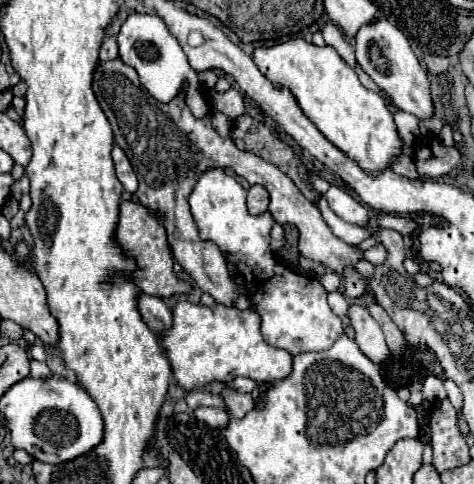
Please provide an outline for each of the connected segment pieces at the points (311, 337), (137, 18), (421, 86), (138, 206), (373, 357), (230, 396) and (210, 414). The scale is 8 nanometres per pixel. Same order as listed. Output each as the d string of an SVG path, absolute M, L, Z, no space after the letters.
M207 170L189 194L191 214L199 226L203 240L213 240L223 252L231 254L239 274L245 280L251 306L261 314L261 332L271 346L285 348L293 356L301 352L327 350L343 336L341 318L337 318L329 304L325 288L307 276L291 272L269 250L269 232L273 218L269 212L251 216L245 206L247 192L241 184L223 170Z
M129 14L129 18L123 22L119 34L117 34L117 44L119 44L119 58L133 66L139 74L141 86L159 102L167 104L169 100L173 100L179 94L181 82L189 80L189 90L187 90L187 100L189 100L189 108L193 112L195 118L203 118L211 112L209 100L205 98L205 90L203 84L199 82L197 72L189 66L187 56L181 48L181 44L177 42L177 38L169 32L167 24L153 14Z
M377 18L373 26L363 26L355 38L355 54L359 66L371 76L371 80L395 102L403 112L413 114L417 120L429 120L435 114L435 102L431 96L431 82L427 70L411 50L405 34L387 20Z
M133 200L121 202L119 224L117 224L117 242L121 242L121 248L125 250L125 254L129 254L137 260L137 264L141 268L137 272L137 284L141 286L141 290L145 294L157 296L157 298L171 298L175 294L189 294L191 292L193 286L189 282L177 278L177 274L173 270L173 252L169 246L165 226L141 202L133 202Z
M353 304L349 308L349 318L351 318L351 326L355 328L355 342L359 346L359 350L375 364L387 364L389 362L389 348L385 342L385 336L379 328L379 324L371 318L369 310Z
M229 386L221 392L221 398L223 398L223 402L225 402L227 412L229 412L233 418L243 418L243 416L245 416L249 410L253 410L253 406L255 406L251 394L237 392L237 390L229 388Z
M201 406L201 408L197 408L193 414L195 414L199 420L207 422L209 426L213 426L213 428L217 428L217 430L225 430L225 428L229 426L229 420L231 420L223 408L207 408L207 406Z

